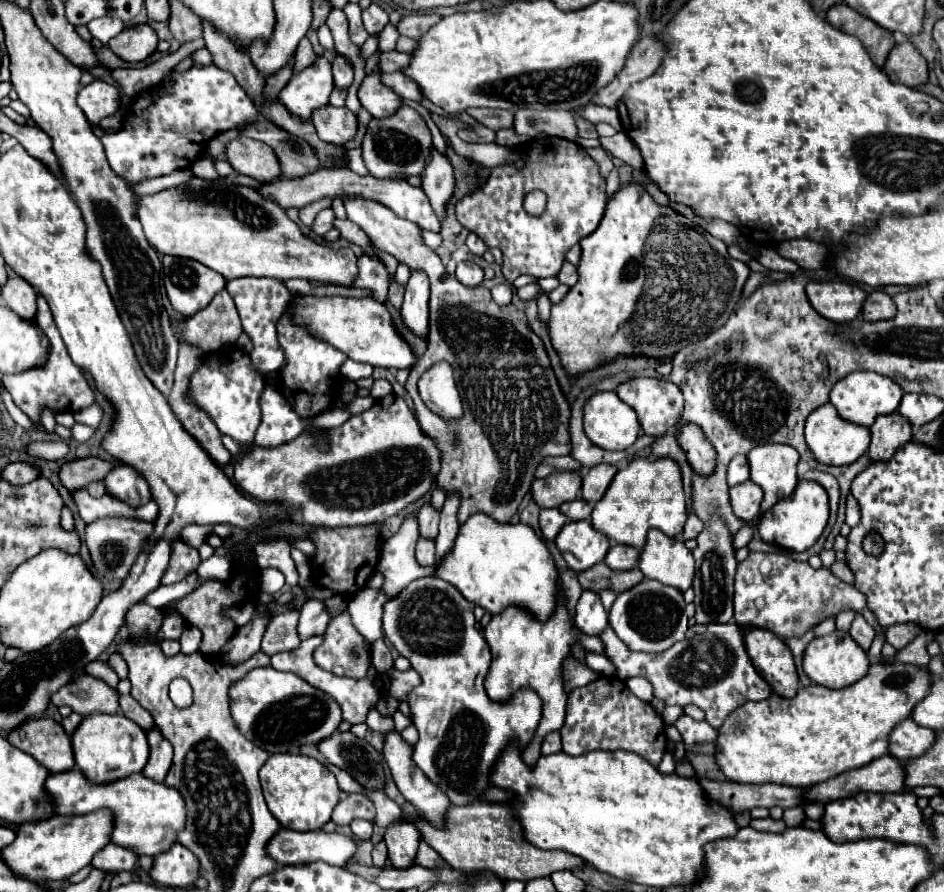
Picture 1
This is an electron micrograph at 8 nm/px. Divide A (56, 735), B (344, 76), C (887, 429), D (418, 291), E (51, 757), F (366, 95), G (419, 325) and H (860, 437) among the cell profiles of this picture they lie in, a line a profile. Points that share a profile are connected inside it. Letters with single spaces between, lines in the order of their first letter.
A E
B
C
D G
F
H

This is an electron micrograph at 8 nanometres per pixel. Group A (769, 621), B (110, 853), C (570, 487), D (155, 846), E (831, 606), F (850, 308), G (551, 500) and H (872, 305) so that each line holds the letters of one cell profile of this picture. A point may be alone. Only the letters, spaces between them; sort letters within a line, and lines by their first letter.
A E
B
C G
D
F
H

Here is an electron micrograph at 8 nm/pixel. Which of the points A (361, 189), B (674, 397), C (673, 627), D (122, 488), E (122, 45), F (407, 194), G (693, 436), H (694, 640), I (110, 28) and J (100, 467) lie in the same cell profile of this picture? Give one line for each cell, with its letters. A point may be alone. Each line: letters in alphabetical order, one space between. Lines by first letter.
A F
B
C
D
E
G
H
I
J

